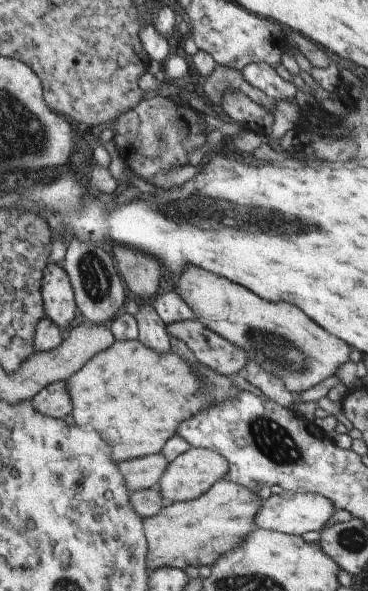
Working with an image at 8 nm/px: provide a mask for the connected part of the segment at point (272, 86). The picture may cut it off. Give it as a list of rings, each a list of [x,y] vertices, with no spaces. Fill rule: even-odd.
[[[262,62],[247,64],[241,71],[241,76],[247,81],[246,87],[260,88],[273,100],[292,100],[297,90],[304,91],[305,86],[297,88],[292,82],[285,82],[273,67]]]

